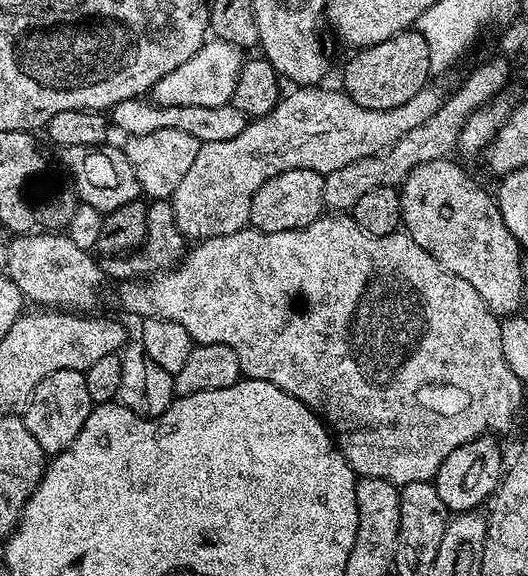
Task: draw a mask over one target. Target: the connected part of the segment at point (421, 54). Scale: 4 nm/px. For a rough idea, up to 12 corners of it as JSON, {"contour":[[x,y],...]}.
{"contour":[[419,30],[357,51],[343,91],[390,112],[432,72]]}

